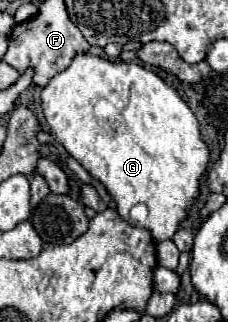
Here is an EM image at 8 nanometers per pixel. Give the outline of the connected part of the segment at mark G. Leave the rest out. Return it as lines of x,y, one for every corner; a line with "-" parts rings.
89,53
77,55
73,63
55,75
41,93
43,113
51,127
51,135
75,157
85,171
95,177
115,201
121,219
129,221
133,205
143,203
149,215
143,223
157,243
173,239
179,225
187,219
189,207
201,191
201,179
209,165
209,147
201,139
199,121
187,103
153,71
125,61
111,61

